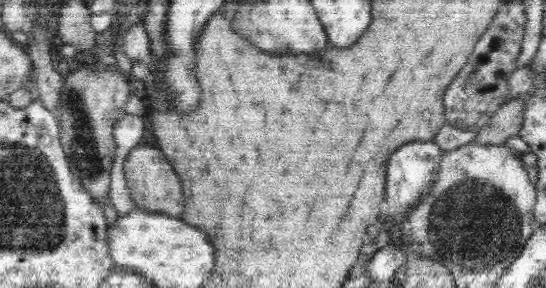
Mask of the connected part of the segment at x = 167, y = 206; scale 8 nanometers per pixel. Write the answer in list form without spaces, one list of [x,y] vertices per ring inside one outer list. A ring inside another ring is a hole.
[[[137,146],[126,157],[124,173],[127,180],[127,188],[135,205],[146,212],[155,212],[179,218],[183,213],[185,199],[181,195],[179,177],[175,175],[173,167],[166,159],[161,149],[150,146]]]

